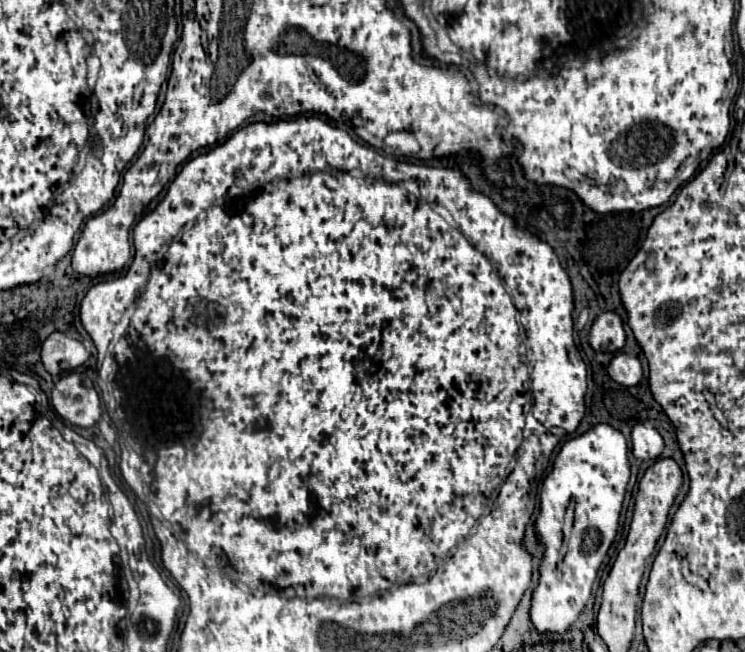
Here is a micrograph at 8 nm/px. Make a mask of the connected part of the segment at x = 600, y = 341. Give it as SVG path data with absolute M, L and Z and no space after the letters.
M611 311L601 313L593 321L587 339L595 351L607 351L607 353L619 351L625 345L625 331L623 331L621 317Z

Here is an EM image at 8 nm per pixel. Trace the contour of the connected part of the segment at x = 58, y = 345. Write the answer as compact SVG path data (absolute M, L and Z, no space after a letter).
M55 331L45 339L41 347L41 361L51 375L63 375L89 359L83 343L66 333Z

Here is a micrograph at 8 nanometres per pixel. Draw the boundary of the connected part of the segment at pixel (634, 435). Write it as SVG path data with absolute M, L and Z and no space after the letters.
M637 423L631 431L631 451L639 461L655 461L663 451L663 439L651 423Z

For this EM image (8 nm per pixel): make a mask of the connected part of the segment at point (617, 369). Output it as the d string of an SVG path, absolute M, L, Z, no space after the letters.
M617 353L607 369L609 377L625 387L637 385L643 377L643 369L641 369L641 361L637 357L631 357L627 353Z

